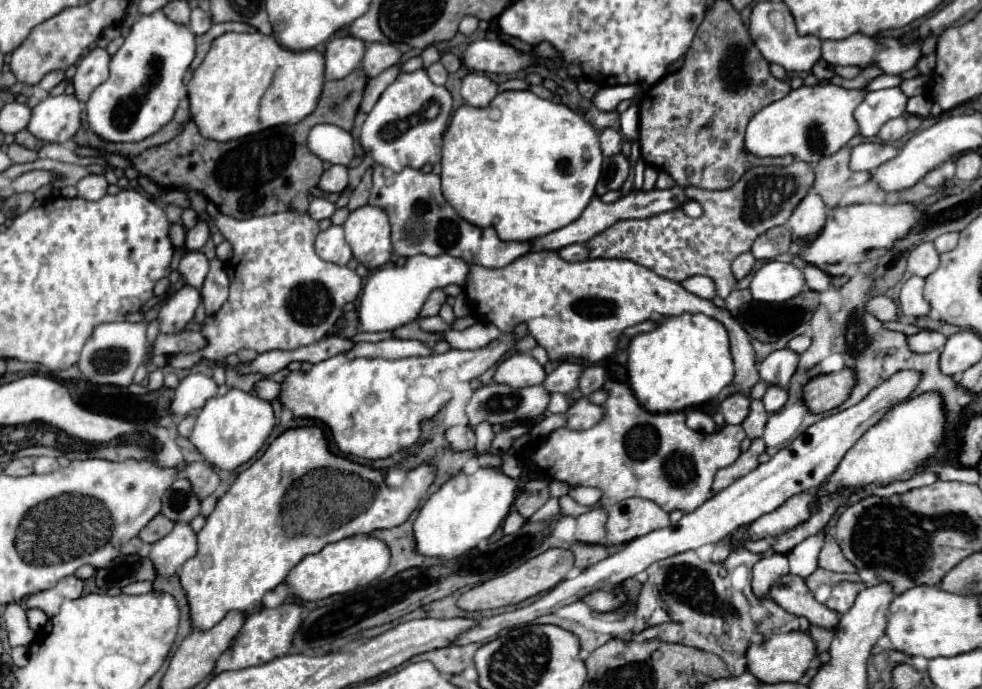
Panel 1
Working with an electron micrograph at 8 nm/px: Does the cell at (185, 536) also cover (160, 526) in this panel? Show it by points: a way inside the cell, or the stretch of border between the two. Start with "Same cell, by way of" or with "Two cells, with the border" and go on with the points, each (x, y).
Two cells, with the border (148, 546), (150, 544), (156, 543), (157, 541), (159, 541), (159, 539), (163, 539), (165, 535), (168, 535), (173, 530), (175, 522)

